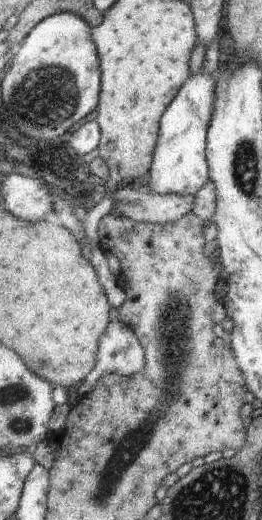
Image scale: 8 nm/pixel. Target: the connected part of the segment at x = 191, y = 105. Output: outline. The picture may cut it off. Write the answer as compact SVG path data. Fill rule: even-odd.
M203 70L200 71L195 76L190 76L189 79L182 85L182 88L178 91L178 94L175 96L175 99L169 104L169 107L163 112L161 119L159 120L159 133L156 148L153 152L151 167L150 167L150 181L148 182L147 187L149 187L150 193L156 195L167 195L174 193L177 195L190 195L195 196L195 194L208 182L209 179L209 166L206 160L205 150L207 147L207 128L209 125L209 120L211 117L211 110L213 109L213 102L215 99L214 94L215 87L215 76L203 74Z

